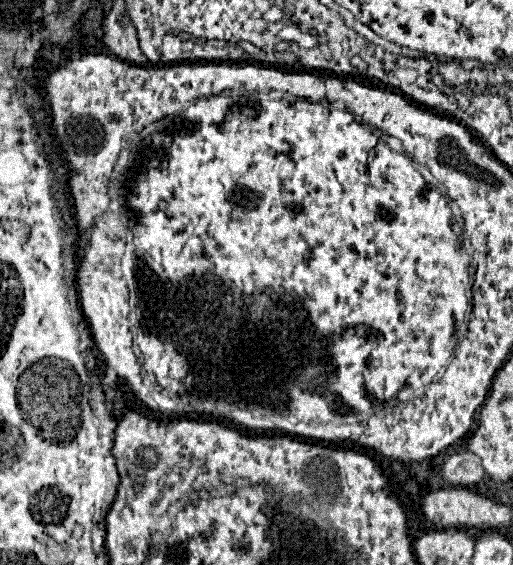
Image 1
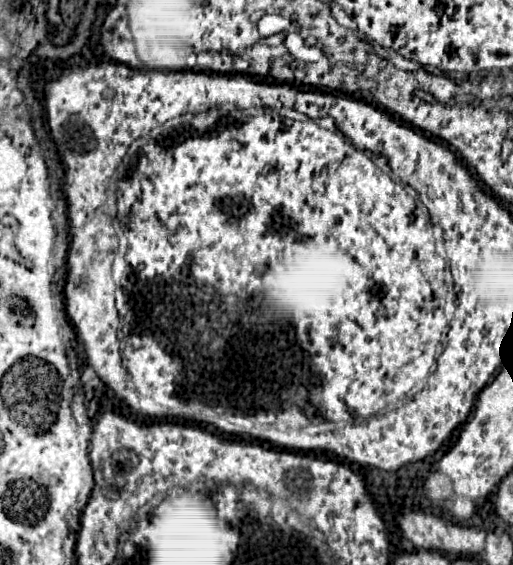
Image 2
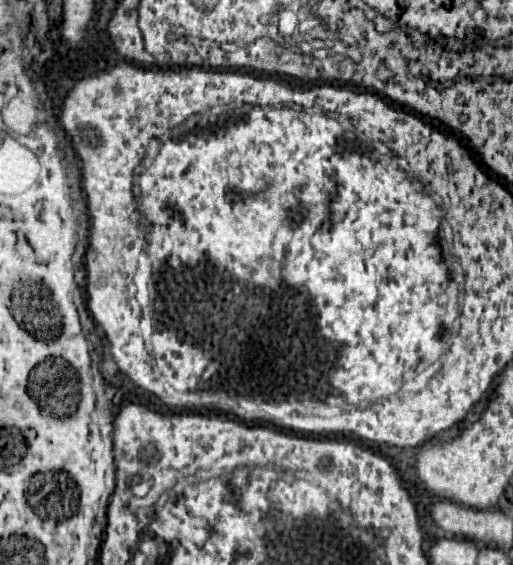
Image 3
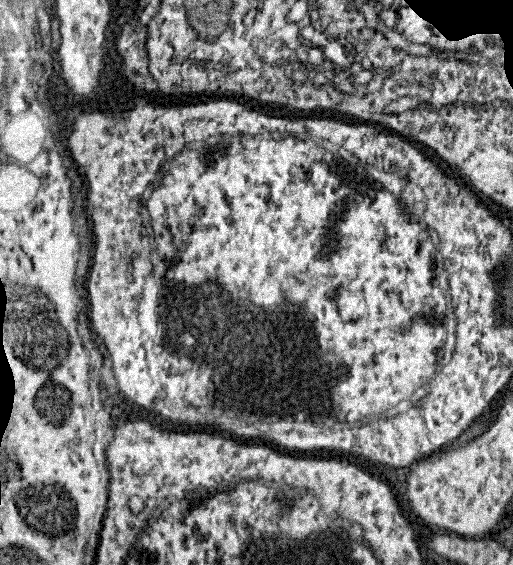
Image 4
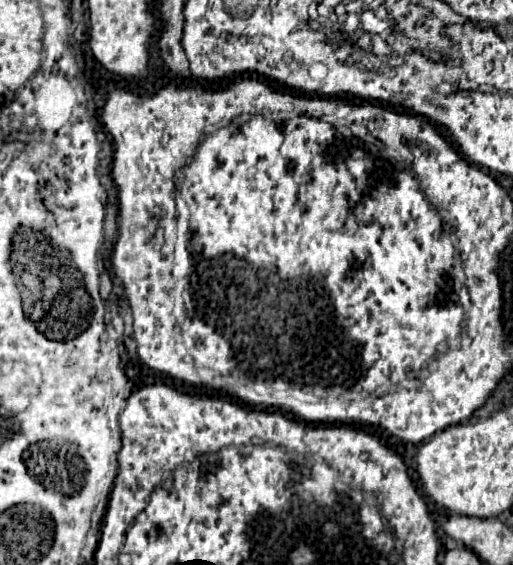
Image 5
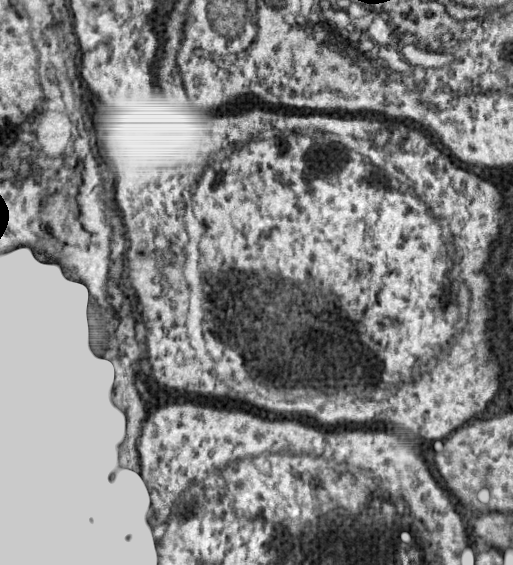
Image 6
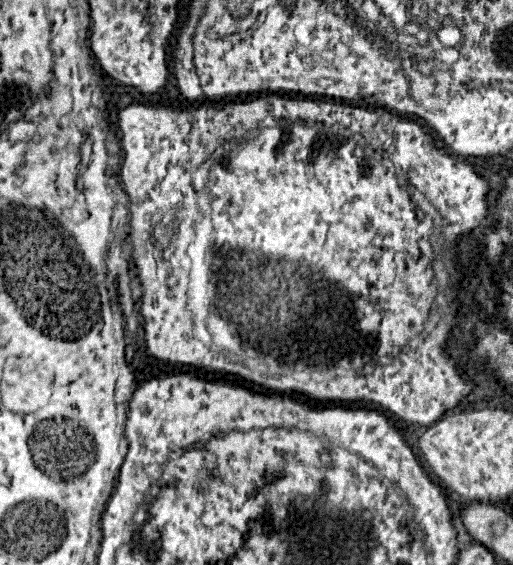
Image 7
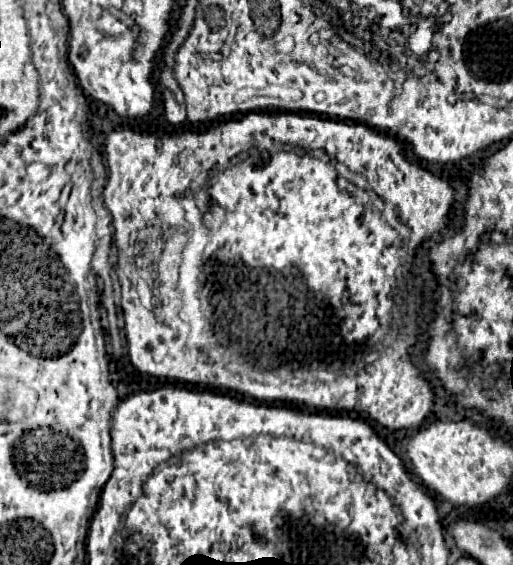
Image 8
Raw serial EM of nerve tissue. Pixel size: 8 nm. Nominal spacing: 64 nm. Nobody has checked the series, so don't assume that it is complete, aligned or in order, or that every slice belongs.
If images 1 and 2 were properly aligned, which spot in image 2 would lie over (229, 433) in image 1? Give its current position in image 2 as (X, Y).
(206, 441)

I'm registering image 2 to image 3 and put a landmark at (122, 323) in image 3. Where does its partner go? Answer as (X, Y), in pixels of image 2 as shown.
(104, 327)

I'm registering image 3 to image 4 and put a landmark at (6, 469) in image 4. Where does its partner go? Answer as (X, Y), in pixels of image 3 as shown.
(11, 450)

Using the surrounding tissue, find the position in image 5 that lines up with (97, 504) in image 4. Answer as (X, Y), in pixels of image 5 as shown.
(109, 470)

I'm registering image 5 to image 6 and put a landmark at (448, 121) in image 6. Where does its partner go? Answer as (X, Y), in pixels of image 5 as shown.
(454, 122)

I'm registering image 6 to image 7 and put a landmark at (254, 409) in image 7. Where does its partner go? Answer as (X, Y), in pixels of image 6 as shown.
(266, 430)

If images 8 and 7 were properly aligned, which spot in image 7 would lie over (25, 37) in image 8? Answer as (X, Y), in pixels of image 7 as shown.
(50, 18)

